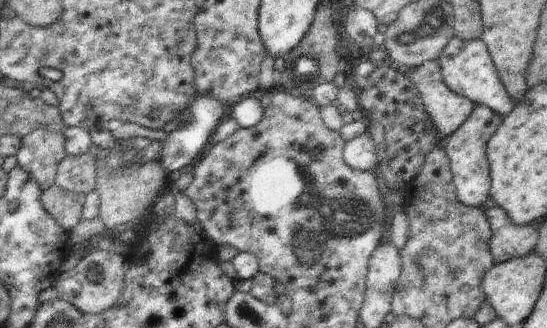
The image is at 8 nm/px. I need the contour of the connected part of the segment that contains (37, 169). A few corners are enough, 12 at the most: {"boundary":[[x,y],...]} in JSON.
{"boundary":[[64,134],[22,138],[17,164],[44,191],[64,159]]}

